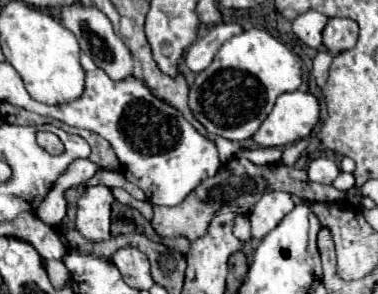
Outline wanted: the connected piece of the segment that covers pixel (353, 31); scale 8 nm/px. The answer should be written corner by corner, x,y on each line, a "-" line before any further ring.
329,18
323,30
323,46
335,56
355,46
359,26
349,18

